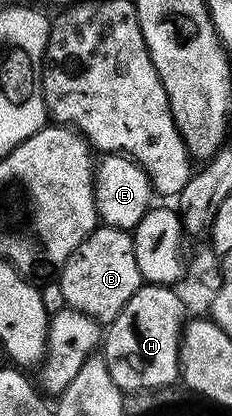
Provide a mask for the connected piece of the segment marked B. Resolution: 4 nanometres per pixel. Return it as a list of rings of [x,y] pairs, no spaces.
[[[99,224],[97,229],[86,236],[84,243],[80,243],[80,247],[68,255],[68,263],[64,263],[56,280],[60,291],[64,291],[64,299],[69,308],[99,323],[112,322],[144,284],[142,272],[136,263],[133,236],[127,230]]]

